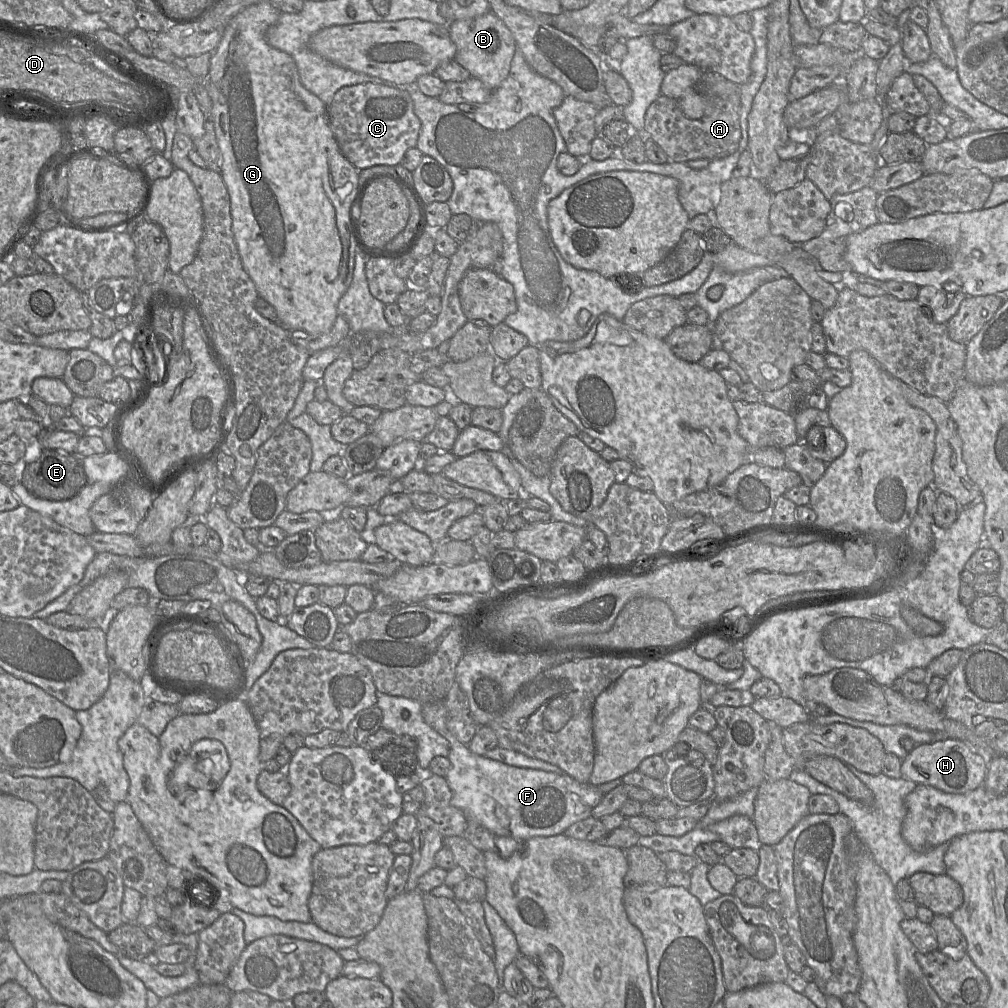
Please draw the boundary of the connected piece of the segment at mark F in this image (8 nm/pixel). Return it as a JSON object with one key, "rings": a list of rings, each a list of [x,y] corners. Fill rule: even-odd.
{"rings":[[[444,701],[422,705],[424,721],[449,742],[450,751],[447,758],[451,766],[445,778],[452,791],[451,804],[461,809],[467,820],[477,821],[491,833],[499,836],[510,836],[520,842],[525,842],[536,836],[562,834],[572,824],[591,816],[592,810],[603,798],[603,793],[598,786],[581,783],[566,773],[560,775],[540,769],[511,766],[471,752],[467,745],[461,743],[448,730],[448,711]],[[501,812],[510,819],[510,825],[507,828],[499,822],[498,813]]]}

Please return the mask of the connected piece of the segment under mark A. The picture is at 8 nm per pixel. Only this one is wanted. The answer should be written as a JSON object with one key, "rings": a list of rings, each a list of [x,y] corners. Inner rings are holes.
{"rings":[[[703,70],[697,84],[706,97],[706,110],[698,119],[688,118],[681,111],[677,100],[660,95],[645,113],[644,132],[668,156],[669,162],[686,163],[689,160],[715,160],[734,154],[742,137],[740,126],[740,85],[724,76]]]}

